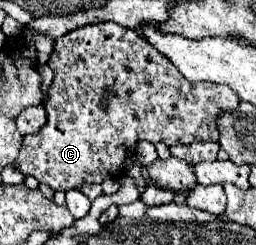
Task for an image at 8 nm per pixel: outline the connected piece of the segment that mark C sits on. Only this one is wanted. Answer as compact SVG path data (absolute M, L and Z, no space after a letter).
M96 23L96 25L86 25L86 27L78 27L66 35L62 35L60 39L56 39L56 47L54 53L48 61L48 65L54 71L54 81L48 87L48 99L44 101L46 105L46 113L48 113L48 121L42 127L40 133L34 135L26 135L24 137L24 145L20 149L20 155L16 159L16 167L24 173L24 175L32 175L34 179L38 179L38 183L46 183L50 185L54 191L68 191L74 187L80 187L82 183L102 183L104 179L118 179L124 175L124 161L134 157L136 153L136 145L140 141L150 141L150 143L166 143L170 145L192 145L196 141L214 141L218 143L220 139L220 131L218 131L218 117L232 113L240 99L234 91L230 91L230 87L226 85L212 85L212 83L190 83L186 79L182 79L182 75L178 75L178 71L174 71L174 65L168 59L162 59L162 55L158 55L158 51L154 51L154 47L150 47L150 43L146 43L146 39L142 39L134 29L128 27L120 27L116 23Z

